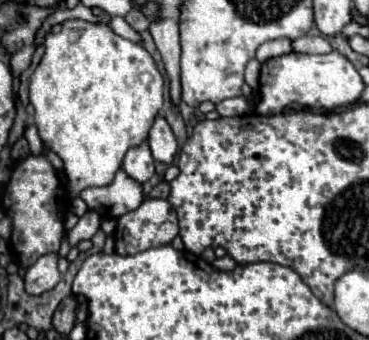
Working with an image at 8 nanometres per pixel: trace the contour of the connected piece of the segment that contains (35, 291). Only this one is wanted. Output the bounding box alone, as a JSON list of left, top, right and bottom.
[24,254,60,296]

